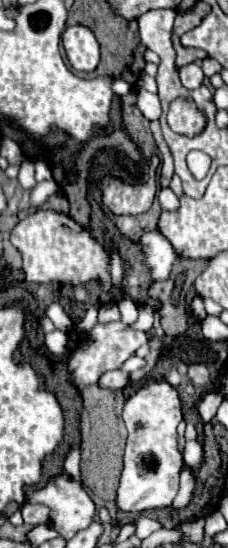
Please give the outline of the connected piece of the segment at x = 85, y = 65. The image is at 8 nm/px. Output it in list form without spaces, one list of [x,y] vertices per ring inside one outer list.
[[[67,26],[63,32],[63,48],[75,70],[93,71],[100,62],[100,47],[94,34],[85,26]]]

